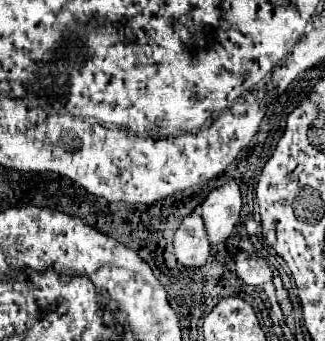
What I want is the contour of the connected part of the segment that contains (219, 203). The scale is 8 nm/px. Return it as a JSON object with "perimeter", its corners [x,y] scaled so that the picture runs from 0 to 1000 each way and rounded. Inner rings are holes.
{"perimeter":[[[702,534],[634,575],[615,598],[615,633],[628,645],[646,716],[677,716],[714,686],[738,639],[738,610],[745,581],[726,534]]]}

